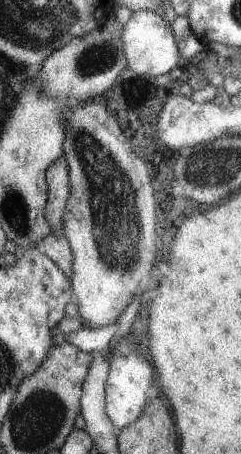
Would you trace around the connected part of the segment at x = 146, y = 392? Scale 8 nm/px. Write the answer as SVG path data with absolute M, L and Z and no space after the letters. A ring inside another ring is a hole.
M113 340L110 347L109 368L104 382L104 413L108 421L114 425L116 430L130 425L144 409L144 405L154 397L152 391L152 367L140 359L132 349L130 343Z

